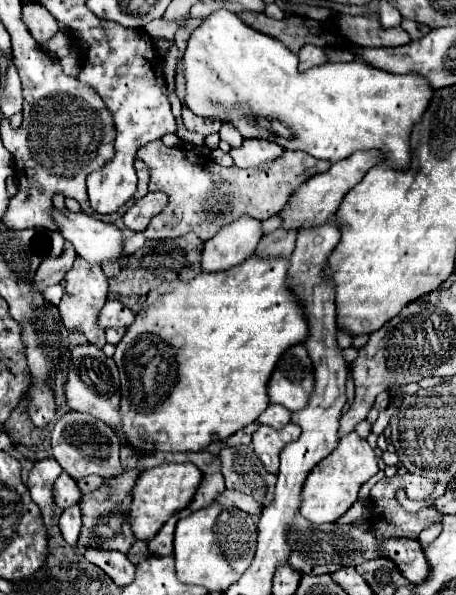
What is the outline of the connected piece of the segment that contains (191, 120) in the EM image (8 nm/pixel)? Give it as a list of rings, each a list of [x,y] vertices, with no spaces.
[[[183,107],[183,123],[189,131],[195,131],[195,133],[201,133],[201,135],[211,135],[211,133],[217,133],[221,123],[219,121],[213,121],[213,119],[205,119],[205,117],[197,117],[193,115],[187,107]]]

